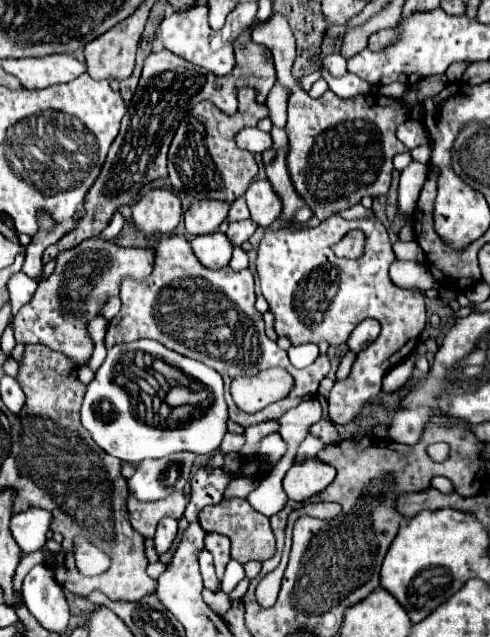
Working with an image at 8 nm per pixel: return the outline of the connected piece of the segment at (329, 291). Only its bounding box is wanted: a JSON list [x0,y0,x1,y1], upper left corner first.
[256,214,426,424]

